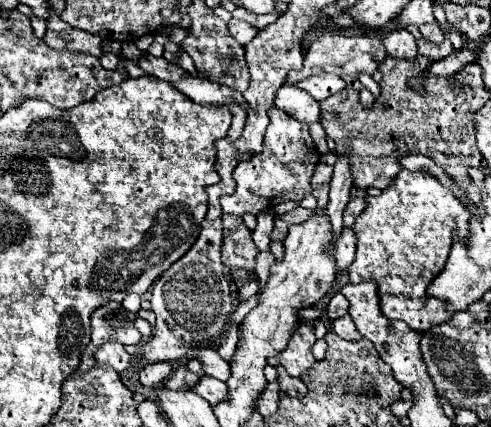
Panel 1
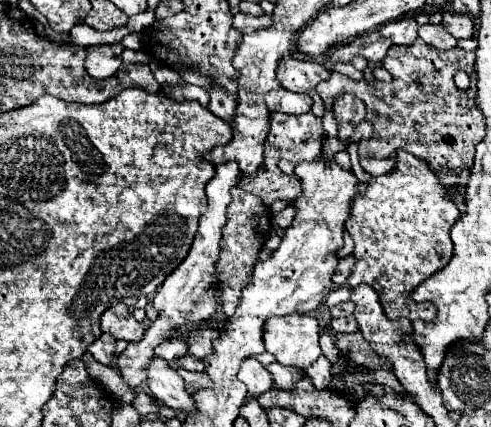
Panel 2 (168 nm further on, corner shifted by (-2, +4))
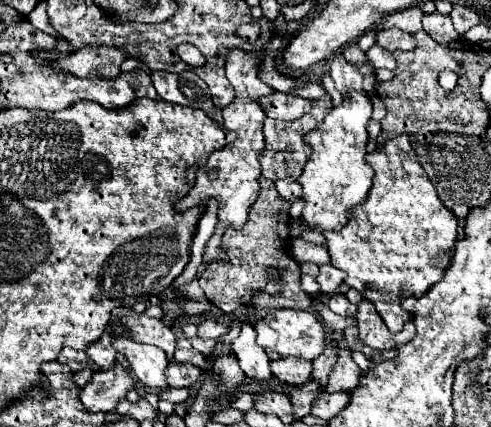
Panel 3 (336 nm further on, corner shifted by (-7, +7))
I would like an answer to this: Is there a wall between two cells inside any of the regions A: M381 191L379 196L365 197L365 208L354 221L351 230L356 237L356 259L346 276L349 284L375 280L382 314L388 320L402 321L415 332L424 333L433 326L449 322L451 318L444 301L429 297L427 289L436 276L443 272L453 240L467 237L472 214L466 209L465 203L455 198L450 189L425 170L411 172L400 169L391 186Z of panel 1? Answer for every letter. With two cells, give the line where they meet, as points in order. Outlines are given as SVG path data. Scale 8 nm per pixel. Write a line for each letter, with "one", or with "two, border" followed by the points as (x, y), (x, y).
A: one

